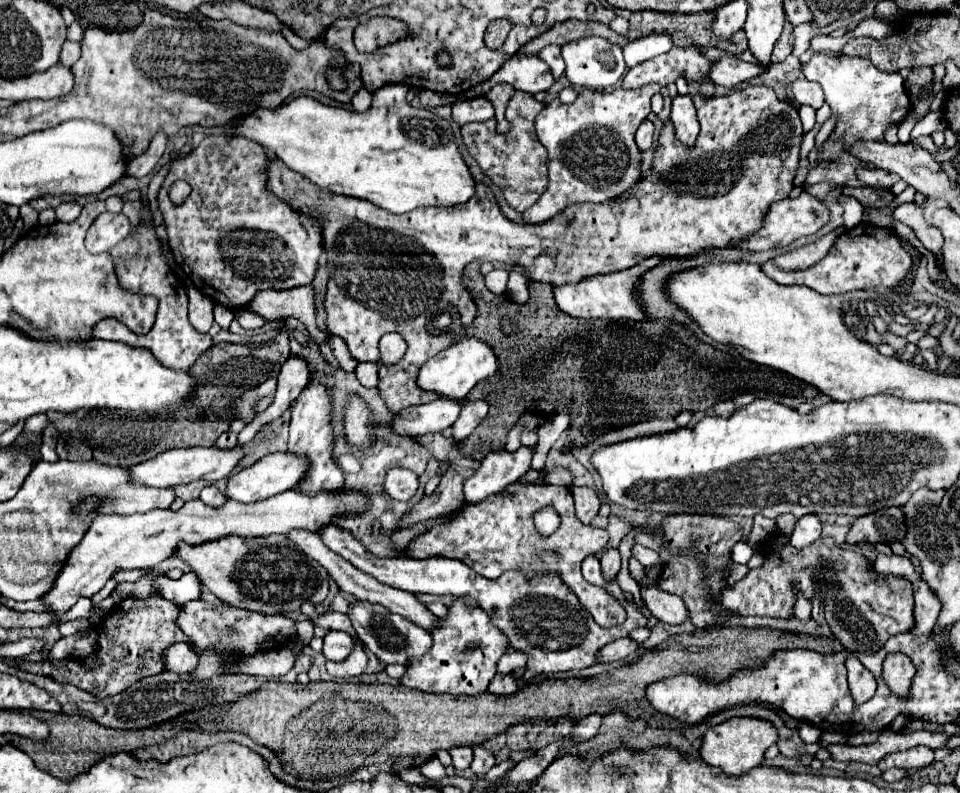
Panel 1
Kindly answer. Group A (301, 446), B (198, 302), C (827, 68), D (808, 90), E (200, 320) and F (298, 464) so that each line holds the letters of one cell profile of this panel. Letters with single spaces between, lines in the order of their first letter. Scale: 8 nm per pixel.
A
B E
C
D
F

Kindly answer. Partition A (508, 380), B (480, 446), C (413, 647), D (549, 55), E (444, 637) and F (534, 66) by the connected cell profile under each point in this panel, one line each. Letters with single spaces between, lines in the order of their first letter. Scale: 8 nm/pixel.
A B
C
D
E
F

